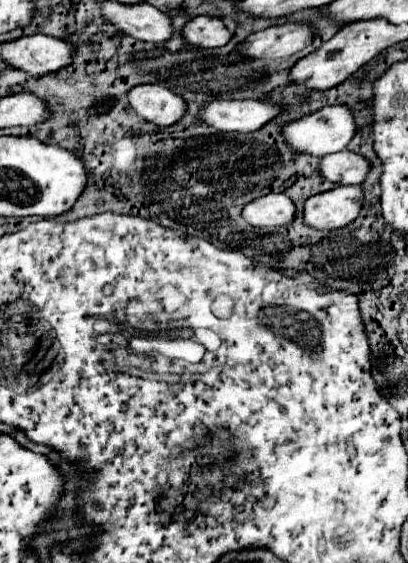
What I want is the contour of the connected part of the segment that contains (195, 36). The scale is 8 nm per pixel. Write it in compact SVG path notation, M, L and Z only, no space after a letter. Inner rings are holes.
M198 16L184 26L184 38L196 48L220 48L230 42L234 36L220 18Z

